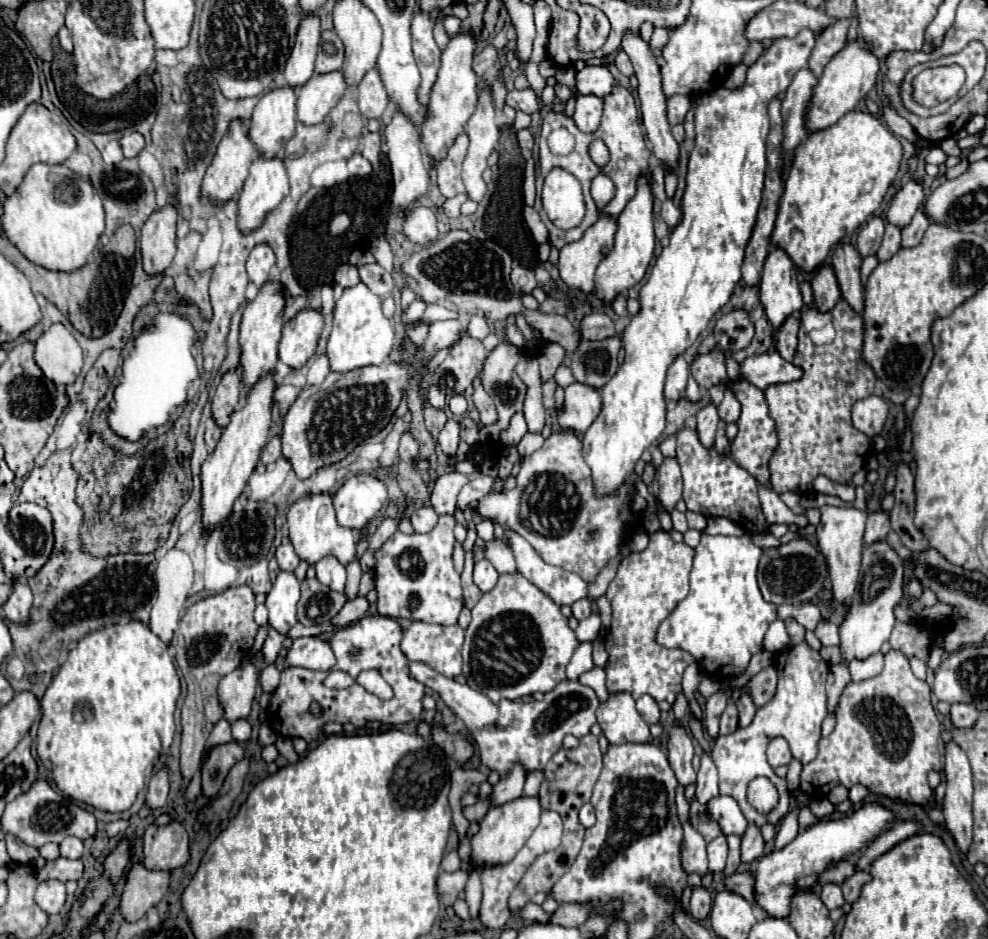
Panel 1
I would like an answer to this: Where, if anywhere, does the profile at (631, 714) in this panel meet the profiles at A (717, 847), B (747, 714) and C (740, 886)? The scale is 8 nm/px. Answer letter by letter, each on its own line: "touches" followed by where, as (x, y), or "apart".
A: apart
B: apart
C: apart

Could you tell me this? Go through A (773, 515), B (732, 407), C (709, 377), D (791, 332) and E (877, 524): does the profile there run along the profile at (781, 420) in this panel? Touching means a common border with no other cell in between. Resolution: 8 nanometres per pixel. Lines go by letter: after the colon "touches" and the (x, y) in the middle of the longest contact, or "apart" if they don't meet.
A: touches (773, 488)
B: apart
C: apart
D: touches (797, 345)
E: apart

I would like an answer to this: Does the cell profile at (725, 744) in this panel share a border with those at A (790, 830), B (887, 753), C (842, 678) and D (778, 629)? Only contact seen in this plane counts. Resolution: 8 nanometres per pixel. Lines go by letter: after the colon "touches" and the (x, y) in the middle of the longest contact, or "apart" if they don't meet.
A: touches (783, 817)
B: touches (817, 752)
C: touches (825, 689)
D: touches (789, 634)

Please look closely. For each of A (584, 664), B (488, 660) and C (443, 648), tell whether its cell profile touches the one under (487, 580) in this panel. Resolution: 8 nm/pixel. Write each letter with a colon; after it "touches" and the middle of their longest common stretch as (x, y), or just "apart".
A: apart
B: touches (494, 586)
C: apart

